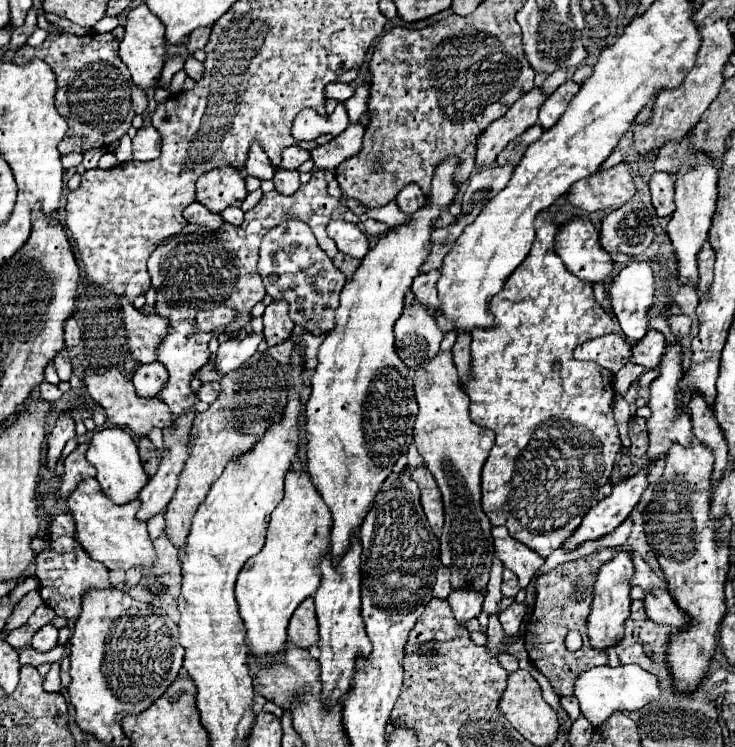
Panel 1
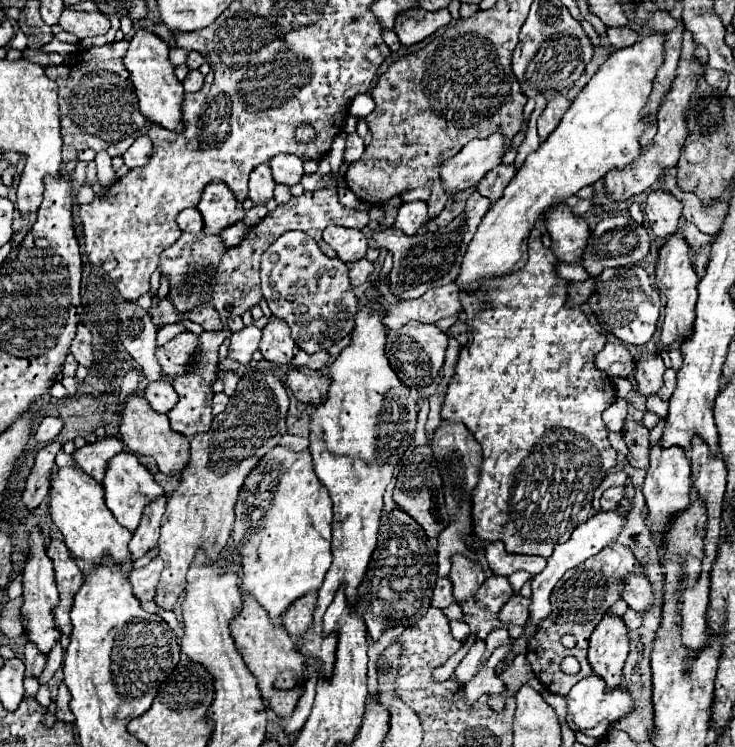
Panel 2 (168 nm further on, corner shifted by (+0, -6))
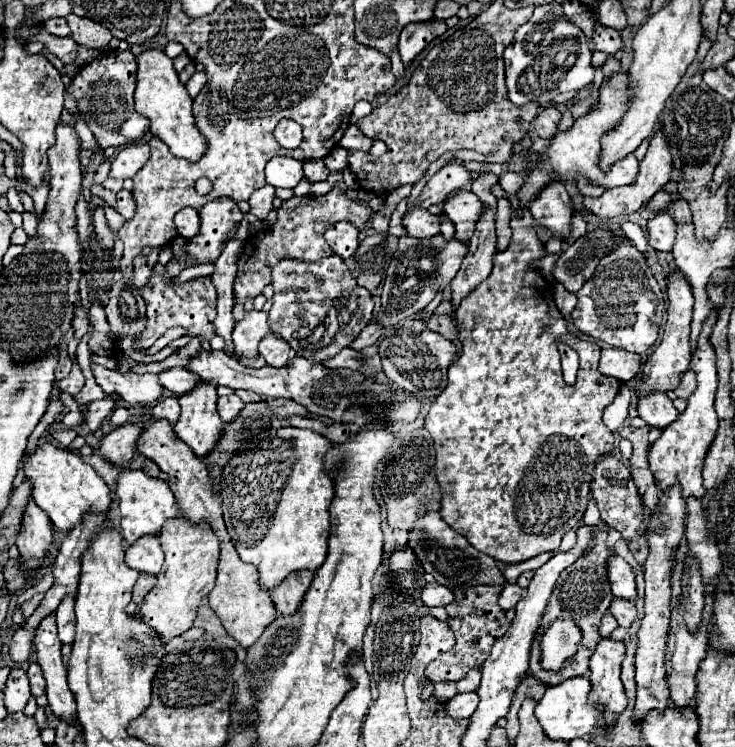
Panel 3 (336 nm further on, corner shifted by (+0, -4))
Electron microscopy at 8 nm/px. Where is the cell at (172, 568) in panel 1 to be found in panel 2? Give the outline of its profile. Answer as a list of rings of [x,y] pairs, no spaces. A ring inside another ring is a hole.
[[[154,558],[148,566],[130,572],[130,584],[132,584],[132,588],[134,588],[134,596],[136,596],[140,602],[154,600],[154,592],[156,592],[158,582],[160,582],[160,572],[162,572],[162,568],[164,568],[162,558]]]

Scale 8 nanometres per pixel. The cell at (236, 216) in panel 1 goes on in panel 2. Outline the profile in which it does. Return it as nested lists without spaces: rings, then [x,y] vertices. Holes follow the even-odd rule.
[[[240,220],[240,222],[236,222],[234,226],[228,226],[226,230],[222,230],[222,234],[220,234],[220,236],[222,236],[224,244],[230,248],[230,246],[240,244],[246,232],[248,232],[248,226],[246,226],[246,224]]]

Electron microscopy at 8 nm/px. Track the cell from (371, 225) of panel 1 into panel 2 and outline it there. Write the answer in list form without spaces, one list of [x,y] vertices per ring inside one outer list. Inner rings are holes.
[[[478,190],[470,194],[466,200],[466,208],[460,216],[456,216],[448,226],[438,228],[436,232],[426,232],[422,236],[406,236],[400,230],[386,228],[386,230],[374,230],[372,242],[376,248],[386,248],[394,254],[394,268],[390,270],[390,292],[396,294],[400,300],[418,298],[426,290],[442,284],[454,282],[454,278],[460,272],[460,264],[464,258],[464,252],[482,220],[482,216],[490,208],[490,200],[482,196]]]

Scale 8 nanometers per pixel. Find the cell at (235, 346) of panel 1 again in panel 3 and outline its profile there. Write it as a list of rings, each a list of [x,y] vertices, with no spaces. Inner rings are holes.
[[[252,310],[252,312],[246,312],[246,316],[240,322],[236,322],[234,332],[232,332],[236,356],[240,358],[258,356],[258,344],[270,332],[266,320],[268,320],[266,312]]]

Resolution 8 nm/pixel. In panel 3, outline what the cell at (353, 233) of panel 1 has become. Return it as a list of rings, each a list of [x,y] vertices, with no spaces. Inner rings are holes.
[[[338,222],[332,224],[326,232],[324,238],[328,242],[328,246],[332,248],[334,254],[338,254],[340,258],[350,258],[356,248],[358,248],[358,228],[352,226],[350,222]]]

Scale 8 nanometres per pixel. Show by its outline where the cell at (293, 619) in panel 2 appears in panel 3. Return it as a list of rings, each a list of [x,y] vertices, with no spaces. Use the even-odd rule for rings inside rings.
[[[294,572],[294,576],[288,576],[286,580],[282,580],[282,584],[278,584],[278,588],[274,588],[274,592],[270,592],[278,614],[288,616],[298,610],[306,588],[310,588],[312,584],[312,578],[314,572]]]

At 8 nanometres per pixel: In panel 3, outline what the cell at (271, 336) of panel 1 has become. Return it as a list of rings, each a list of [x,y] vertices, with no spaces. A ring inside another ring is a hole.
[[[270,332],[270,334],[260,342],[260,356],[266,360],[268,366],[282,368],[282,366],[288,362],[288,358],[290,358],[290,346],[288,346],[282,338],[278,338],[278,336],[274,336],[274,334]]]

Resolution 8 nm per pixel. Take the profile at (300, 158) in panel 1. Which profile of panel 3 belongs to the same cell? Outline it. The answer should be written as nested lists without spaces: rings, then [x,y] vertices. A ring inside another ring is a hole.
[[[276,156],[266,164],[266,182],[274,188],[294,188],[302,180],[302,162]]]

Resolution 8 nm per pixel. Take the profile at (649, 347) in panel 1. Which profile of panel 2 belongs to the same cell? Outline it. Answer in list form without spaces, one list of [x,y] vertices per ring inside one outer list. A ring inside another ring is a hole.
[[[642,352],[642,356],[636,360],[636,370],[634,370],[640,394],[644,396],[656,394],[662,388],[664,370],[666,366],[658,352]]]

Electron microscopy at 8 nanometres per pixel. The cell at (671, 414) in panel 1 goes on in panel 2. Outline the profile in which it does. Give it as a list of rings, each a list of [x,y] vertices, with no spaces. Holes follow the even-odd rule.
[[[660,440],[650,448],[650,468],[642,486],[642,492],[646,496],[646,504],[648,504],[648,520],[650,520],[650,530],[656,542],[660,542],[662,538],[662,530],[666,530],[666,524],[670,522],[670,518],[678,512],[686,508],[686,502],[690,502],[690,488],[692,488],[692,480],[690,480],[690,460],[686,456],[686,450],[682,450],[680,446],[670,446],[664,448],[660,444]]]

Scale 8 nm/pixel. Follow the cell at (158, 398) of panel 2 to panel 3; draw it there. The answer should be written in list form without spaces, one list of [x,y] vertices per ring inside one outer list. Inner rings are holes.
[[[162,398],[154,408],[152,408],[154,420],[168,420],[170,424],[178,422],[180,416],[180,404],[176,398]]]

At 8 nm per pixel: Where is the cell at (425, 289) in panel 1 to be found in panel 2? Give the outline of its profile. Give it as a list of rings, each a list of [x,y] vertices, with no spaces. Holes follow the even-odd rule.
[[[452,282],[446,286],[430,288],[426,294],[422,294],[422,298],[412,298],[412,300],[394,304],[388,310],[386,326],[390,330],[396,330],[410,320],[434,324],[448,316],[460,316],[462,304],[460,304],[458,292],[460,292],[458,286]]]

